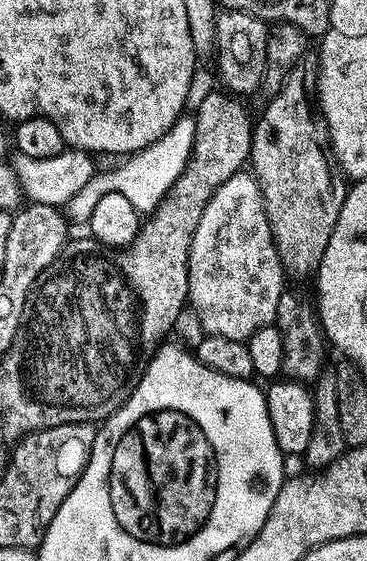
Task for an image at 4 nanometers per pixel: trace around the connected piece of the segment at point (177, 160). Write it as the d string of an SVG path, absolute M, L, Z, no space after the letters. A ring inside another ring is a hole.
M182 116L167 133L159 136L159 140L155 140L150 146L138 150L135 154L128 155L124 160L118 161L121 163L114 170L105 170L102 174L101 171L94 173L93 178L87 180L87 184L83 184L83 188L79 188L75 196L71 196L67 207L68 221L88 223L91 212L95 212L95 204L99 204L100 198L107 196L107 192L119 192L119 196L127 196L127 200L131 200L138 215L152 214L157 205L165 199L165 193L173 187L175 180L179 180L183 168L189 162L195 140L196 123L196 117Z

